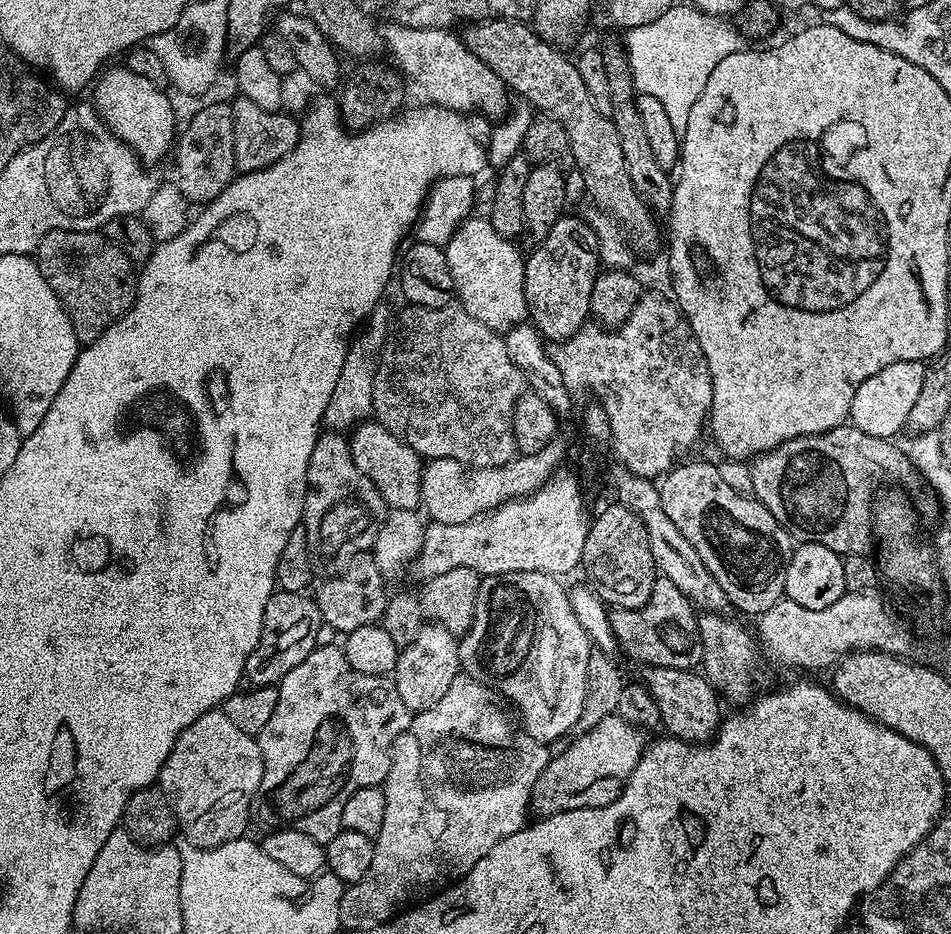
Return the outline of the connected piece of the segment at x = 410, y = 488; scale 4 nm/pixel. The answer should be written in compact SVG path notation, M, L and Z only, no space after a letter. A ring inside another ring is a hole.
M369 418L363 424L358 424L351 429L348 445L350 454L354 458L354 466L358 466L358 470L362 470L362 474L366 474L366 478L370 478L370 482L374 482L378 494L382 494L384 503L388 505L389 509L410 510L421 507L420 487L422 486L424 464L420 455L414 450L410 450L410 446L406 446L406 442L402 442L397 436L390 434L390 430L377 424L375 419Z

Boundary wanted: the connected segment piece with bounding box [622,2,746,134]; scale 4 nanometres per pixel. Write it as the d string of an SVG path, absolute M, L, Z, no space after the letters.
M676 2L655 22L634 26L623 33L622 45L628 54L635 91L642 96L658 98L670 117L670 126L674 126L678 134L686 130L690 110L694 102L698 102L698 94L702 94L714 66L745 47L741 31L737 27L730 28L728 23L727 19L709 16L691 3Z

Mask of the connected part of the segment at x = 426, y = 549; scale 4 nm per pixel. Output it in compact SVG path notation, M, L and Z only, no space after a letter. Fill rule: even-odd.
M557 471L537 492L499 504L470 522L429 523L424 529L422 550L412 561L410 572L423 582L459 568L474 570L482 578L515 572L545 572L564 578L567 572L579 569L590 516L584 513L579 478L564 471Z

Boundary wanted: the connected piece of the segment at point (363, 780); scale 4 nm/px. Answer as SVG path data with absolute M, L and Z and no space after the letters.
M328 644L325 648L323 646L313 648L310 655L302 658L302 662L298 662L298 666L294 666L294 670L290 670L290 674L286 674L280 680L278 706L274 706L274 714L270 714L270 722L266 722L266 726L260 731L258 739L262 762L264 763L264 773L256 796L252 800L251 823L255 827L257 824L258 827L264 828L263 830L278 828L298 830L302 834L310 834L310 838L314 838L319 844L327 846L342 830L342 806L346 806L346 798L350 798L350 794L363 788L383 785L392 761L392 744L397 736L401 736L410 726L412 717L413 713L409 712L407 706L402 702L402 698L398 698L395 679L375 676L374 674L362 674L358 670L354 670L354 666L350 666L350 662L346 662L343 647L336 645L335 648L334 645Z

